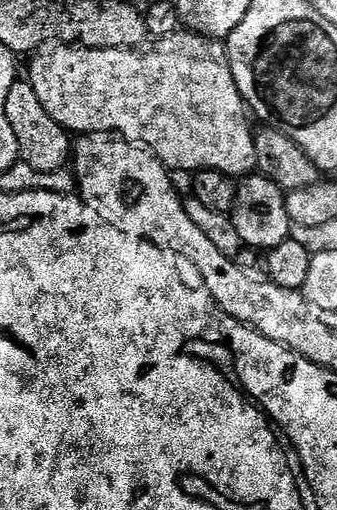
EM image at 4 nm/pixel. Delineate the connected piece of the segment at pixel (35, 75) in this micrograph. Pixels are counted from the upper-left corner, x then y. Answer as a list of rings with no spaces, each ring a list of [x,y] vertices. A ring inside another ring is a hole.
[[[179,32],[169,34],[157,39],[153,44],[145,48],[112,48],[111,46],[80,46],[77,44],[54,44],[49,48],[43,48],[29,59],[30,74],[28,81],[36,92],[37,99],[43,104],[48,116],[56,120],[63,129],[74,136],[117,136],[127,142],[141,144],[150,151],[154,157],[162,161],[162,165],[174,170],[215,170],[221,174],[231,176],[245,176],[258,165],[258,150],[254,146],[255,131],[250,130],[251,119],[248,117],[246,101],[240,96],[236,88],[236,80],[232,76],[232,68],[228,64],[225,45],[217,38],[206,38],[203,34],[193,32]]]

